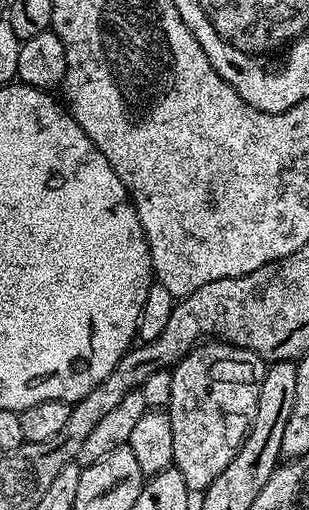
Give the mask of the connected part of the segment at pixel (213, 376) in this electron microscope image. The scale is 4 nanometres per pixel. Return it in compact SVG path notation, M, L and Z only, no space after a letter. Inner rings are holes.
M201 342L191 348L171 369L170 400L166 407L170 430L174 430L174 458L172 463L186 481L189 493L200 494L234 462L234 454L242 446L252 419L258 410L258 394L266 371L266 362L258 354L223 342Z

